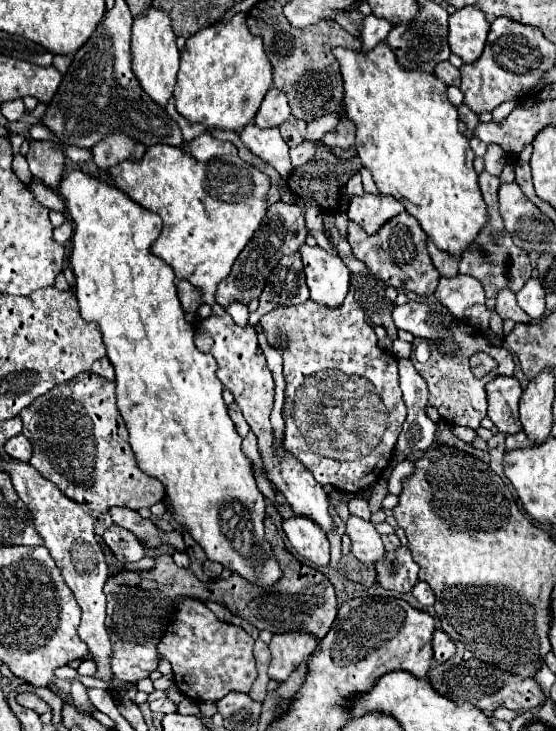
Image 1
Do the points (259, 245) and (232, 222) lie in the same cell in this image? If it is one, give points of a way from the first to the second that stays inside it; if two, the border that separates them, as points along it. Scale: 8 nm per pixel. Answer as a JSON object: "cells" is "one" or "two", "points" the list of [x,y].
{"cells":"two","points":[[219,283],[227,277],[228,272],[231,272],[231,267],[237,260],[239,253],[258,231],[259,225],[266,215],[268,205]]}

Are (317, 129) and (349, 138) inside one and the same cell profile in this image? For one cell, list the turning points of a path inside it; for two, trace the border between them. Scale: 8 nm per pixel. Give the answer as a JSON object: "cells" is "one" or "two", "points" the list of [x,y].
{"cells":"two","points":[[320,142],[325,133],[328,133],[329,131],[331,131],[332,128],[335,128],[336,124],[339,124],[339,121],[342,119],[343,115]]}

